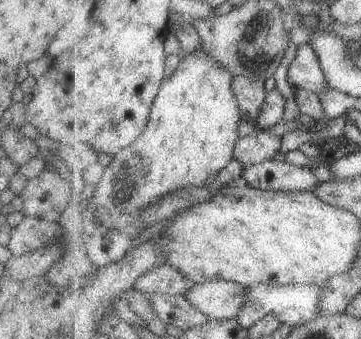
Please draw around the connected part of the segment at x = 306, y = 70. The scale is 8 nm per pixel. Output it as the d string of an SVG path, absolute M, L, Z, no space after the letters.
M310 44L299 50L299 58L290 66L288 81L294 87L302 87L315 93L333 88L319 54Z

